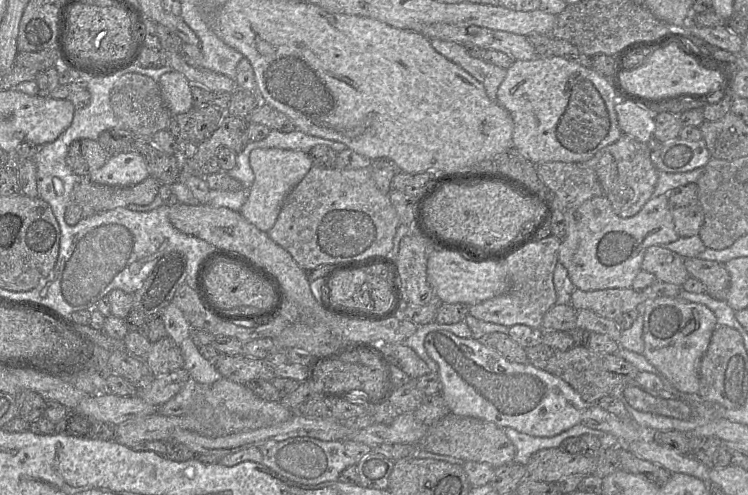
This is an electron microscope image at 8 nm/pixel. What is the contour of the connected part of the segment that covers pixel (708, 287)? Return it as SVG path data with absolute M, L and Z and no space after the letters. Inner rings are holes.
M698 257L686 258L684 264L690 277L704 285L705 293L716 300L726 301L730 288L730 276L724 264Z

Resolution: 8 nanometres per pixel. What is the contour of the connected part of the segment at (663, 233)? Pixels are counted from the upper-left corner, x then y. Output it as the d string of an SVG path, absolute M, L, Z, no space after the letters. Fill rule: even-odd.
M668 195L651 197L641 210L629 218L619 217L610 201L605 197L594 197L578 207L564 210L566 233L558 250L558 262L567 270L568 276L576 289L597 291L613 288L632 288L646 249L654 245L666 245L680 236L674 228L673 217L668 203Z

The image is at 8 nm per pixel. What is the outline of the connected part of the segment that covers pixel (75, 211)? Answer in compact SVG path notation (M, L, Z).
M149 176L139 184L127 187L95 183L79 177L74 184L65 211L65 221L74 226L82 219L130 204L150 204L159 191L159 182Z

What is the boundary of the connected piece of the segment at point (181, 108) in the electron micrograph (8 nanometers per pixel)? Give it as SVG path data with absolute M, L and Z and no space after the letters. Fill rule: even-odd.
M177 71L165 73L158 83L172 116L186 113L193 108L191 84L182 73Z

